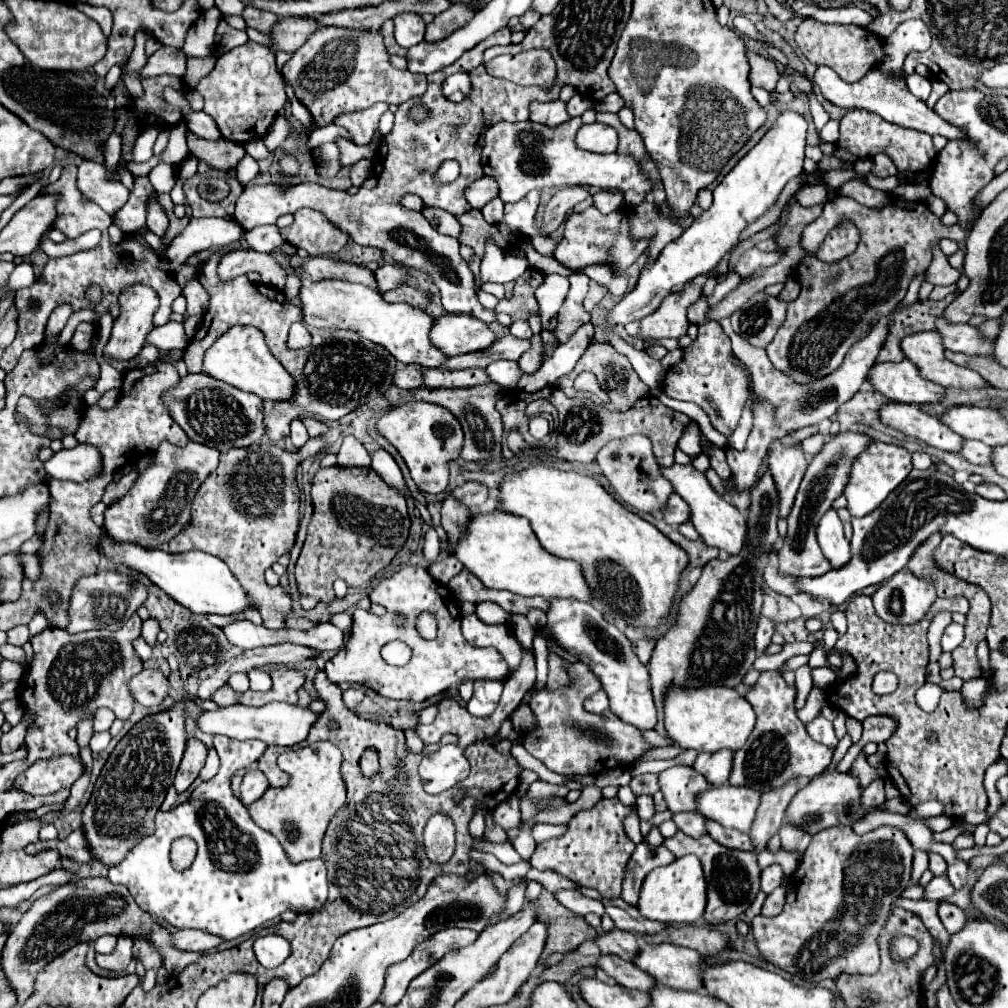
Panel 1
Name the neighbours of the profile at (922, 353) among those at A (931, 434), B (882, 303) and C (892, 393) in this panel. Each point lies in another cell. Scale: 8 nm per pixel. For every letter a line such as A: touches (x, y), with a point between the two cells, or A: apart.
A: apart
B: apart
C: touches (920, 375)

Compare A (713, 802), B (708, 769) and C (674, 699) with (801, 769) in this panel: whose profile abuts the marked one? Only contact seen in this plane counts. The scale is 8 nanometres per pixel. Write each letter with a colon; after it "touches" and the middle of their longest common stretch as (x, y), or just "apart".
A: touches (745, 785)
B: touches (731, 767)
C: touches (754, 723)

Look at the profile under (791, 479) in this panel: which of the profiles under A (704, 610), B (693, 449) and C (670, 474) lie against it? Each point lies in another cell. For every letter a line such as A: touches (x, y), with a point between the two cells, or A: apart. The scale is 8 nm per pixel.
A: touches (777, 489)
B: apart
C: apart

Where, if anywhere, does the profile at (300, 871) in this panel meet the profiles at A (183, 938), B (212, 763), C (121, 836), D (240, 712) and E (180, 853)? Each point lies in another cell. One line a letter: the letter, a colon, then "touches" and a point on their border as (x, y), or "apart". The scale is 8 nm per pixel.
A: touches (205, 931)
B: touches (219, 763)
C: touches (138, 841)
D: touches (241, 740)
E: touches (194, 857)

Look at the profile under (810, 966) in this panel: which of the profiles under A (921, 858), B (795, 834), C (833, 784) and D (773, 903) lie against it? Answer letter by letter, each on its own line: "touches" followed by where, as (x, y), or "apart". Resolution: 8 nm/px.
A: touches (912, 866)
B: touches (807, 846)
C: touches (830, 827)
D: touches (780, 911)

